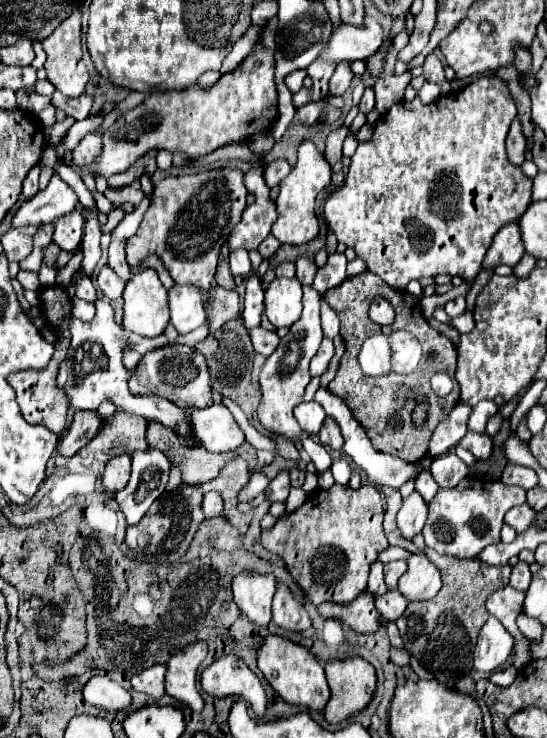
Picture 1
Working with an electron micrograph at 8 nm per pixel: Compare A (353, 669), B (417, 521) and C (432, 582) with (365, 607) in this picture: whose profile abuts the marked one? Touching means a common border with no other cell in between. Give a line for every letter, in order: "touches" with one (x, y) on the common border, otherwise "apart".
A: apart
B: apart
C: apart

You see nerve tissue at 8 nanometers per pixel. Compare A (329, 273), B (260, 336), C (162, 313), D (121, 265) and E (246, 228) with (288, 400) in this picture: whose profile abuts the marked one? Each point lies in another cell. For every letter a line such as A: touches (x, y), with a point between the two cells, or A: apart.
A: touches (317, 289)
B: touches (275, 349)
C: apart
D: apart
E: apart

